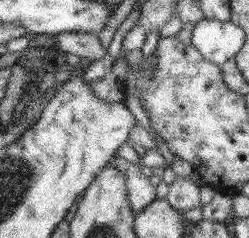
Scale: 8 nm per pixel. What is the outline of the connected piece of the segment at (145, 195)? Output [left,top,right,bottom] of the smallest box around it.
[108,155,157,216]

